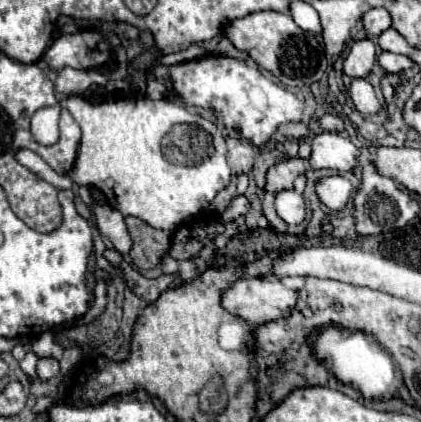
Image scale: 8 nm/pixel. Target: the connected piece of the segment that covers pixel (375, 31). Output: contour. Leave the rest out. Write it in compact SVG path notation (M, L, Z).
M372 8L362 16L364 28L370 36L380 36L384 30L392 26L392 18L384 8Z

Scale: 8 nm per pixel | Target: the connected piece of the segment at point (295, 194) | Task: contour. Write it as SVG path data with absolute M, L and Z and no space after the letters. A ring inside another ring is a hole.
M294 182L294 188L292 190L282 190L280 194L276 194L276 212L278 216L286 222L286 224L300 224L304 220L304 192L305 183Z

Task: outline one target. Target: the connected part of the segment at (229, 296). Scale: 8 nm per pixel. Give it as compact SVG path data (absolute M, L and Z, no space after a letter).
M250 276L250 278L236 280L236 284L222 294L222 306L230 314L236 314L242 320L246 320L252 328L258 328L258 326L262 326L266 322L282 318L284 314L290 314L292 306L296 306L296 298L298 298L298 292L286 288L278 278L268 280L268 278Z

